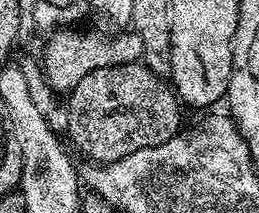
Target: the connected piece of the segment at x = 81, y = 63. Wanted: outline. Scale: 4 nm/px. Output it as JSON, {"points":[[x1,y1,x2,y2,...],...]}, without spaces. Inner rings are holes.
{"points":[[57,29,48,36,45,43,45,52,39,55,39,64,44,71,45,79,57,93,68,93,73,90,87,73,95,69,103,69,120,63,136,63,145,54,143,41,135,33,117,33,117,36,108,43,100,39,93,31,65,31]]}

